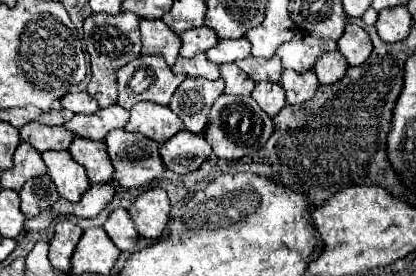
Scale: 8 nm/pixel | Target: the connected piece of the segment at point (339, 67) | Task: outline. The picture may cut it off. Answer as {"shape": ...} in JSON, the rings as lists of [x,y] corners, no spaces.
{"shape":[[[339,50],[333,52],[325,52],[317,58],[313,72],[317,74],[321,84],[333,84],[337,80],[341,80],[347,72],[347,62],[345,58],[339,54]]]}

